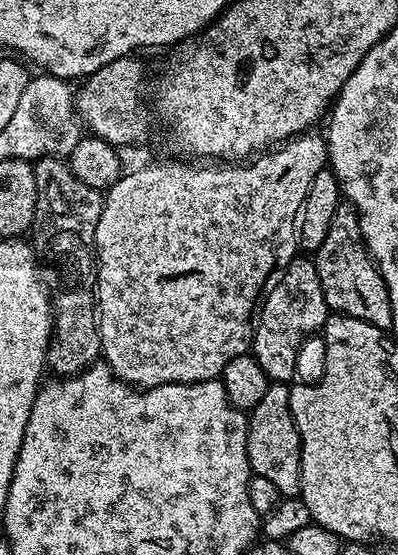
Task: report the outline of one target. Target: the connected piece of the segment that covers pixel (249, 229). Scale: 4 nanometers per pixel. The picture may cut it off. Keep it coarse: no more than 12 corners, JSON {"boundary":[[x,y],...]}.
{"boundary":[[326,139],[104,191],[99,346],[208,382],[298,257]]}

